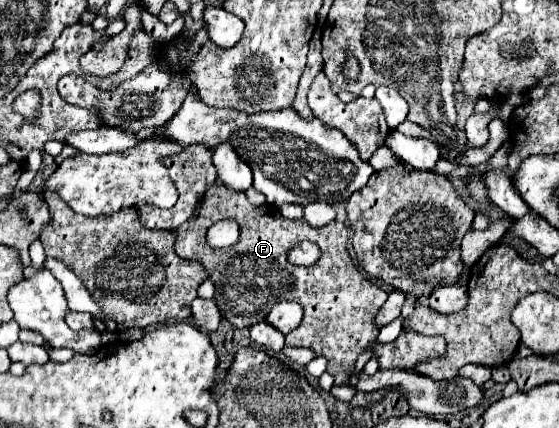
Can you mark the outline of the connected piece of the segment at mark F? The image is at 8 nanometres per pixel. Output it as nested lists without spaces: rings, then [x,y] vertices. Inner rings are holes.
[[[214,183],[206,191],[206,197],[202,199],[200,217],[190,217],[184,225],[178,227],[178,239],[176,239],[174,249],[182,259],[200,261],[204,265],[204,269],[210,275],[210,281],[216,285],[214,299],[220,307],[224,319],[228,319],[234,327],[242,329],[242,327],[254,325],[254,307],[264,307],[264,299],[298,301],[304,307],[304,323],[298,327],[298,331],[288,335],[288,345],[310,347],[310,349],[314,349],[316,355],[324,355],[328,359],[328,373],[334,377],[334,385],[344,385],[350,381],[350,377],[354,373],[356,357],[362,353],[364,347],[368,347],[370,343],[376,341],[378,327],[374,325],[374,317],[388,296],[382,287],[378,287],[373,281],[368,281],[354,267],[346,245],[348,245],[348,231],[346,231],[346,225],[340,221],[332,221],[324,227],[310,227],[306,223],[306,219],[296,219],[296,221],[286,219],[272,205],[254,207],[252,203],[248,203],[244,193],[230,191],[228,187]],[[228,217],[242,221],[242,237],[236,245],[232,245],[228,249],[212,249],[206,241],[206,231],[214,225],[214,221],[222,221]],[[302,241],[312,241],[322,249],[322,257],[312,267],[296,267],[286,261],[290,247],[302,243]]]

